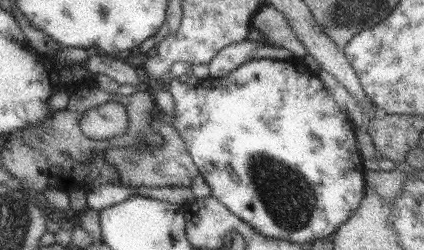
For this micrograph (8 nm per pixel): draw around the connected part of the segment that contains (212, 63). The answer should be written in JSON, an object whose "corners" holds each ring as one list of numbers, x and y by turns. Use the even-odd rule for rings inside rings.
{"corners":[[245,39,221,48,207,64,208,75,212,78,226,78,231,70,249,60,259,58,285,60,292,55,287,49]]}

